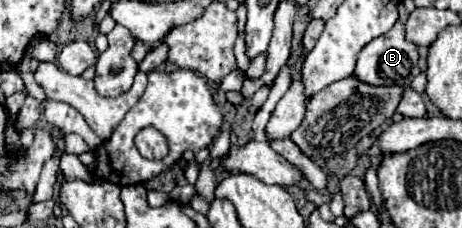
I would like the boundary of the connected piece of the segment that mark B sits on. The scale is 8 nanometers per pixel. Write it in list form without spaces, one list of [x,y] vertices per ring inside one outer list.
[[[398,21],[394,25],[394,29],[390,29],[390,33],[384,33],[382,37],[376,37],[374,41],[370,41],[362,53],[358,53],[358,63],[354,69],[354,77],[358,77],[358,81],[368,83],[368,85],[402,85],[408,87],[410,81],[420,73],[418,67],[418,51],[416,45],[406,41],[404,35],[404,21]]]

